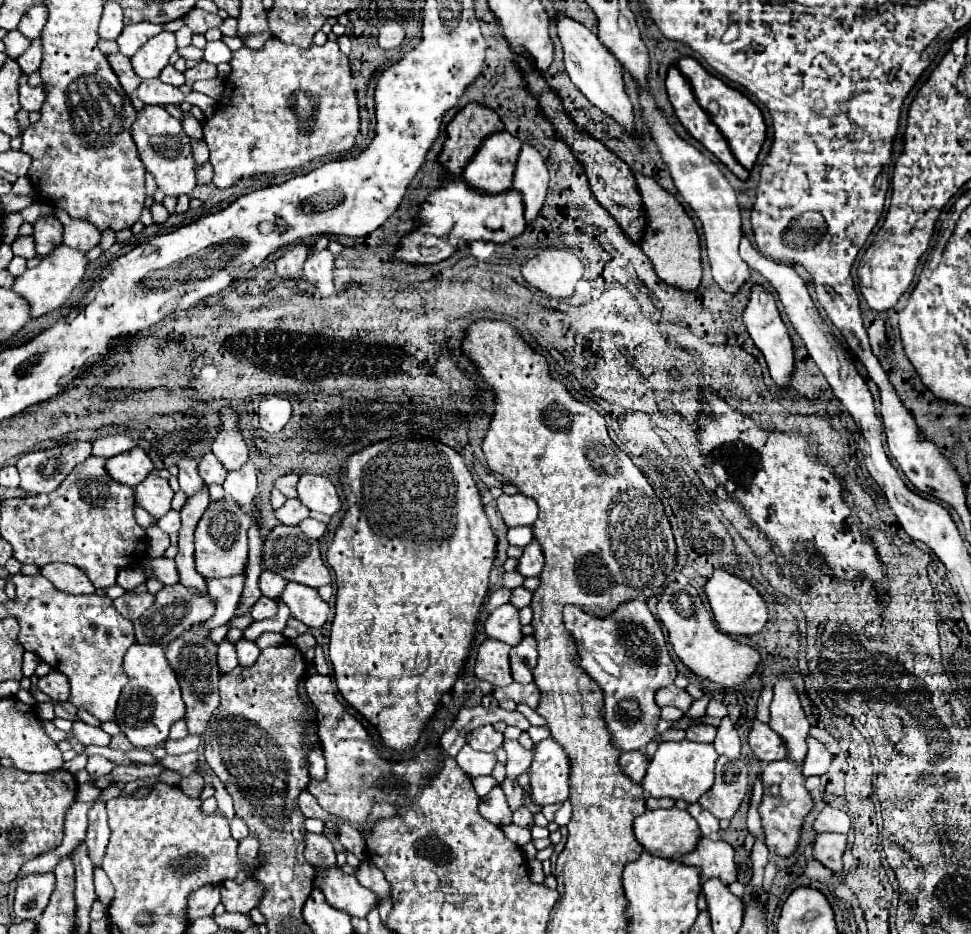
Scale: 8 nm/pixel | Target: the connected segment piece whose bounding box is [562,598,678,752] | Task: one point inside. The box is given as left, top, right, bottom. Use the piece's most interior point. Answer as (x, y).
(625, 652)

